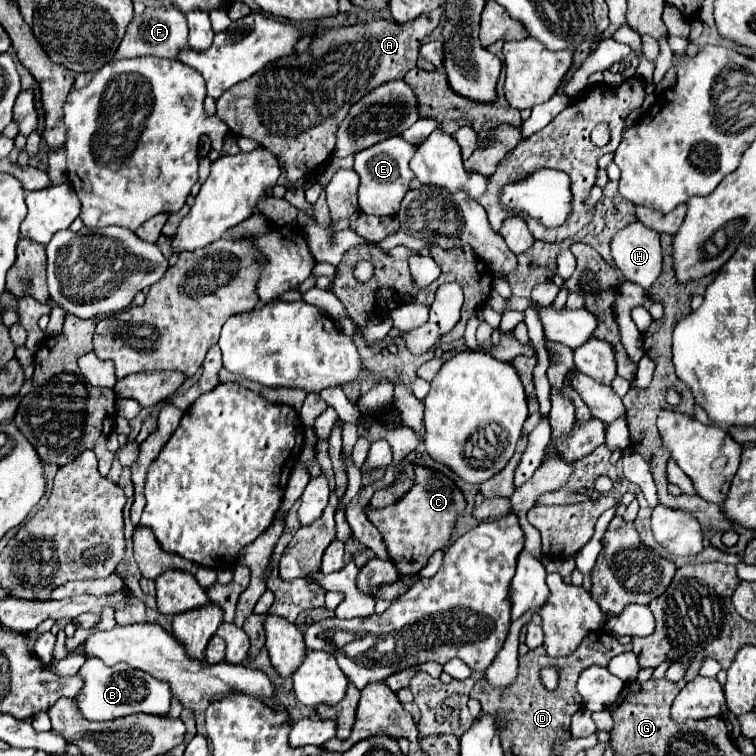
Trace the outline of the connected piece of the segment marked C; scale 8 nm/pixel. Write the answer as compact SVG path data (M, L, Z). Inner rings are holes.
M415 466L415 486L393 506L381 510L369 510L369 520L381 532L391 562L399 570L399 574L417 574L429 560L435 550L443 550L449 542L451 530L455 526L457 516L465 508L465 498L459 488L453 486L447 478L439 478L437 472Z

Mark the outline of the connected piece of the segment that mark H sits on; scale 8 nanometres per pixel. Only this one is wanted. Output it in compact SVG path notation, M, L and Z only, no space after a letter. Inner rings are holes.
M639 222L627 224L613 236L611 256L625 280L645 290L661 274L659 234Z

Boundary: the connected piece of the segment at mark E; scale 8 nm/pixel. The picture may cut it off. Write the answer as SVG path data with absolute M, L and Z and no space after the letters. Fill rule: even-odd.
M401 136L387 138L367 150L361 150L355 154L355 172L361 178L359 186L359 210L365 214L375 214L375 216L387 216L387 214L397 214L399 204L409 190L409 182L415 176L409 170L409 160L415 154L415 146L405 142Z

